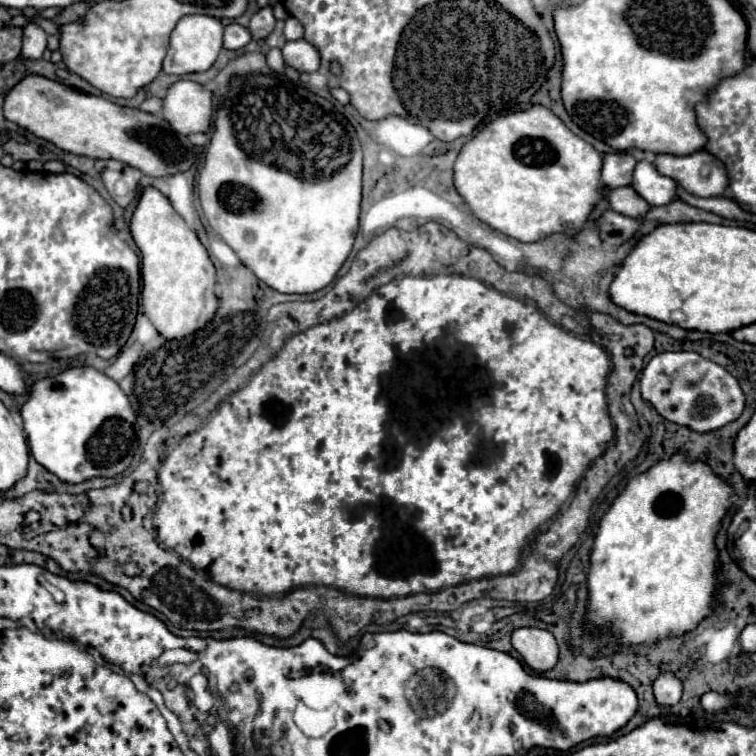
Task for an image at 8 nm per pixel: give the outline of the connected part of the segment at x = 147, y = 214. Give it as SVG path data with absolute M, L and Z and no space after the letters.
M146 188L134 210L130 230L142 254L142 292L139 312L150 318L154 328L166 340L182 340L204 328L218 310L214 294L216 268L182 216L172 208L170 200L156 188Z

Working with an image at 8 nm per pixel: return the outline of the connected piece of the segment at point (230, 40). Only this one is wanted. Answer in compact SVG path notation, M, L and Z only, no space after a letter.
M230 24L226 30L224 30L224 48L228 50L240 50L244 48L248 42L250 42L250 32L238 24Z

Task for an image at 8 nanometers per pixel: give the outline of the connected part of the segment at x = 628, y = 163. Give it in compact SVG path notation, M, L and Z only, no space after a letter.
M626 152L604 154L602 182L608 188L632 186L632 172L634 172L634 168L636 168L636 158L626 154Z

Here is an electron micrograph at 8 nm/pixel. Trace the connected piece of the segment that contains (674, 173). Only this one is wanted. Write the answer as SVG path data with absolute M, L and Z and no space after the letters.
M696 152L690 156L660 154L656 158L656 168L694 196L722 196L728 188L728 170L710 152Z

